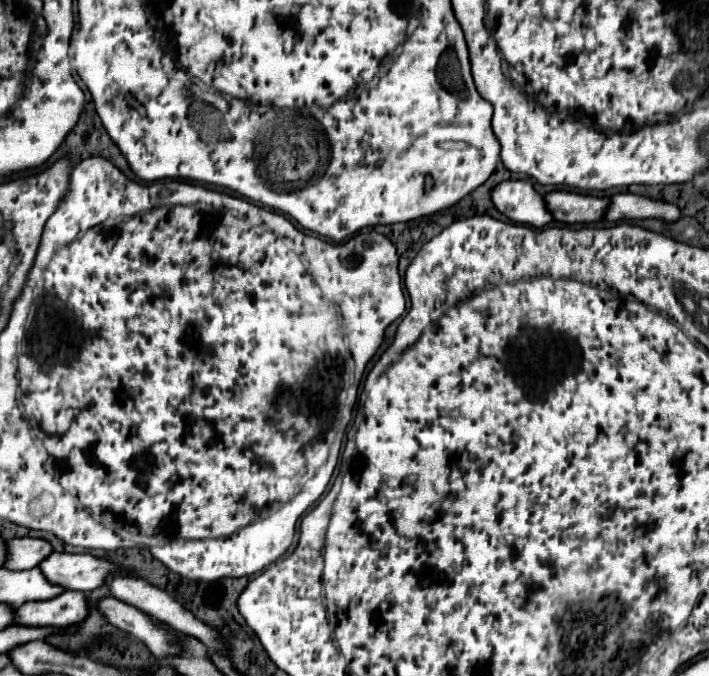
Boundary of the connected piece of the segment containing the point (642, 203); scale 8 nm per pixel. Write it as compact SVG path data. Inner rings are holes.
M615 194L609 200L605 220L617 222L623 218L663 218L673 222L679 218L679 208L675 204L657 202L635 194Z

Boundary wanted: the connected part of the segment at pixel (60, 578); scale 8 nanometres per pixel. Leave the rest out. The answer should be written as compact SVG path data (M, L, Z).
M53 552L39 564L43 576L63 590L95 590L101 586L109 576L119 574L121 568L99 560L91 554L67 554L67 552Z

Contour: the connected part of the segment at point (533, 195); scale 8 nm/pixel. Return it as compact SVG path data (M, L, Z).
M503 180L491 190L489 196L495 208L517 224L541 228L553 220L541 194L533 190L529 180Z

